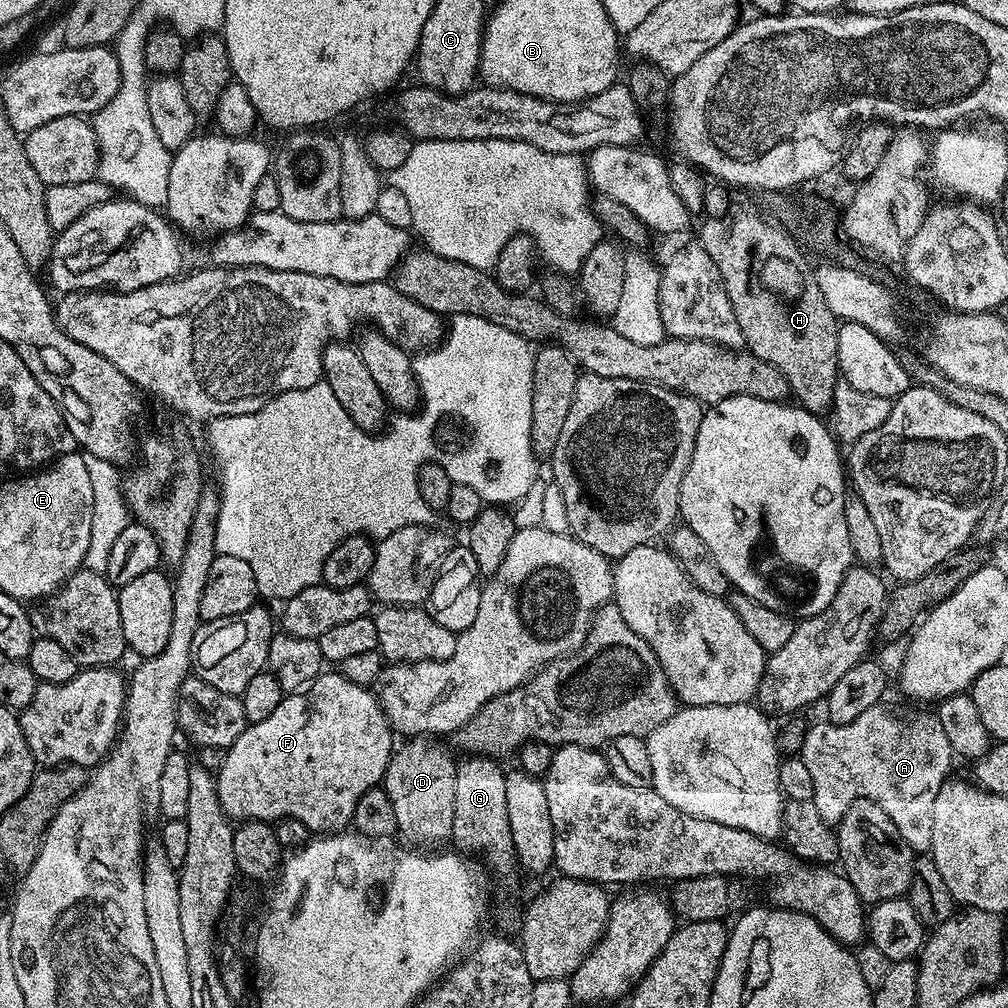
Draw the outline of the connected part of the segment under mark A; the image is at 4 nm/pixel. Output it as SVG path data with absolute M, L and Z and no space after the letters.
M881 702L870 706L870 710L862 710L862 714L858 714L858 718L854 718L845 724L834 724L831 722L823 722L824 724L816 724L807 729L804 733L804 744L800 747L799 759L804 759L804 768L808 771L808 776L812 779L812 792L810 799L818 806L818 814L822 814L822 818L827 824L837 825L846 814L846 810L850 810L850 806L856 800L873 800L878 802L878 806L882 806L882 810L886 810L890 814L890 822L894 822L894 826L898 826L898 834L902 834L904 841L912 848L913 853L924 854L931 849L934 842L934 798L938 798L938 790L944 785L945 780L949 779L952 768L952 760L954 761L954 753L950 746L950 741L946 739L946 734L942 731L942 722L938 722L935 711L923 712L923 707L912 706L916 708L891 708L887 702Z

